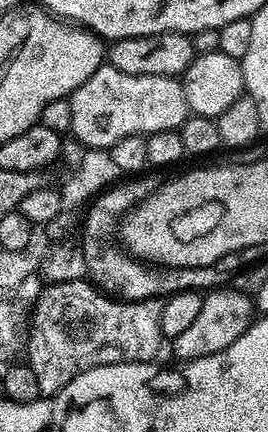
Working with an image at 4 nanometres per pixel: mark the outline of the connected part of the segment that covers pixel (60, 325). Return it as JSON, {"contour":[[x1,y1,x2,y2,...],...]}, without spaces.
{"contour":[[88,279,59,281,42,287,41,293,31,305,33,320,27,324,27,363,35,370,42,397,52,398,71,378,91,370,95,366,108,364,143,364,154,359,153,355,163,345,159,318,160,299,126,301,116,299,98,290]]}

